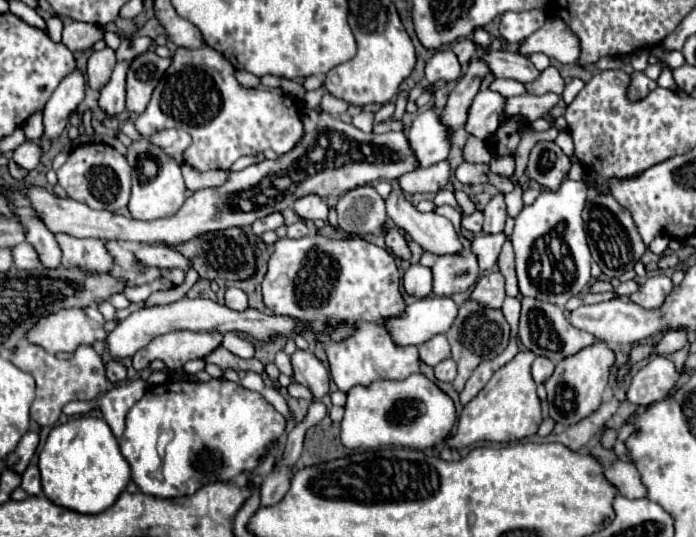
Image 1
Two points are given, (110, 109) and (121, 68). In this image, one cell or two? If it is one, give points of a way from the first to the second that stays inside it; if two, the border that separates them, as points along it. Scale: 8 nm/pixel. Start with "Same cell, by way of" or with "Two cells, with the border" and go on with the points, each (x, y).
Same cell, by way of (109, 104)

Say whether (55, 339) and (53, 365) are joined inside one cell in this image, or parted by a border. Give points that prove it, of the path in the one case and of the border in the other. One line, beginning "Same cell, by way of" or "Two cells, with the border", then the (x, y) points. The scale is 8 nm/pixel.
Two cells, with the border (25, 340), (43, 347), (48, 353), (55, 356), (72, 354), (78, 347), (84, 345), (92, 346)

